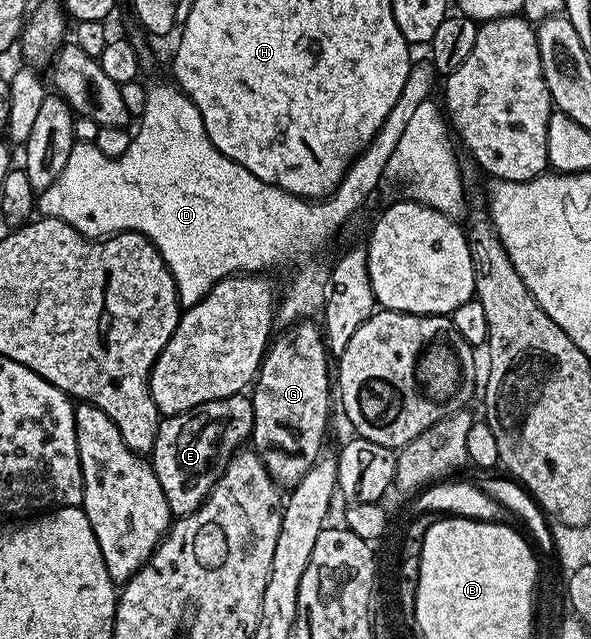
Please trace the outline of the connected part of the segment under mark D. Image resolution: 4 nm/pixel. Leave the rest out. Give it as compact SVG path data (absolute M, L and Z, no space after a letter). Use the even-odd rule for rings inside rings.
M416 61L409 72L409 80L405 80L405 88L401 88L401 96L397 96L397 104L393 104L393 108L389 111L389 116L385 116L385 124L381 124L381 128L375 133L375 139L370 142L367 149L351 163L351 168L348 170L339 187L333 191L327 198L318 200L308 200L306 198L298 198L296 194L287 194L279 186L271 186L265 180L257 180L257 176L253 176L253 172L249 172L245 168L241 168L241 164L237 164L233 160L229 160L216 146L209 140L209 136L205 132L205 124L201 120L201 112L197 112L197 108L193 104L193 100L187 97L178 86L168 84L168 86L147 86L147 103L145 104L145 112L138 119L139 131L134 131L129 148L125 152L125 156L120 158L110 158L109 156L101 156L101 152L95 147L94 142L76 142L73 152L69 156L69 164L65 164L65 172L61 172L61 176L57 176L57 180L53 180L53 184L49 184L49 188L45 188L37 198L37 210L40 215L56 218L57 220L65 220L77 232L81 232L87 238L104 239L110 238L112 234L124 234L132 230L138 234L143 234L154 244L157 252L161 252L161 256L165 260L165 264L169 268L169 272L175 281L175 291L179 297L180 307L186 308L197 304L202 300L211 289L214 288L223 278L229 278L237 274L257 274L260 272L271 272L274 266L287 266L290 262L299 262L306 254L311 254L314 250L319 250L363 205L367 202L367 197L374 192L379 186L379 181L384 181L386 164L389 163L389 156L393 153L393 148L397 147L397 140L404 133L408 121L415 114L416 109L421 105L422 101L430 99L433 92L431 89L435 86L437 75L434 66L430 61Z

